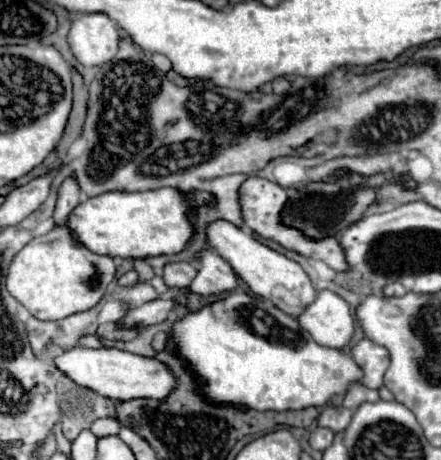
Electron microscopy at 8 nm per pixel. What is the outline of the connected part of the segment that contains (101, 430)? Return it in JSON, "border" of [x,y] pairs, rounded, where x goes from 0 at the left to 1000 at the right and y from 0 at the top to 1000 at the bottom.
{"border":[[[238,907],[238,911],[220,911],[211,924],[206,924],[206,937],[215,950],[247,950],[247,946],[265,946],[274,933],[270,915],[252,911],[252,907]]]}

